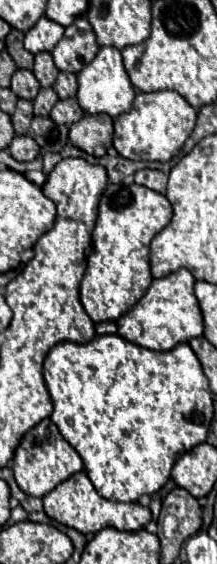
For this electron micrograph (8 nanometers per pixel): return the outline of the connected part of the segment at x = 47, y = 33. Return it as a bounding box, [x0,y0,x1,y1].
[25,18,63,54]

